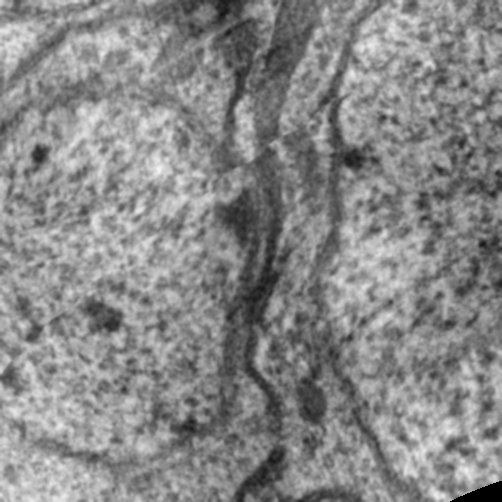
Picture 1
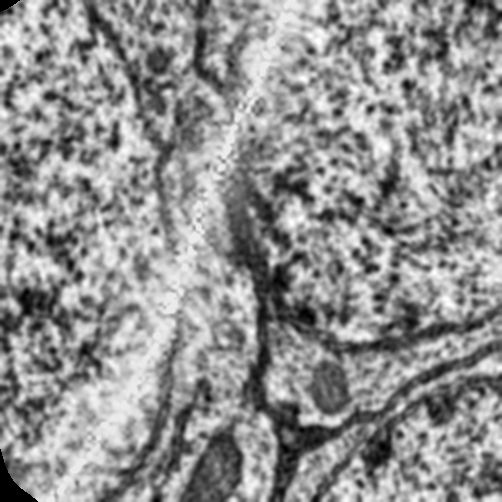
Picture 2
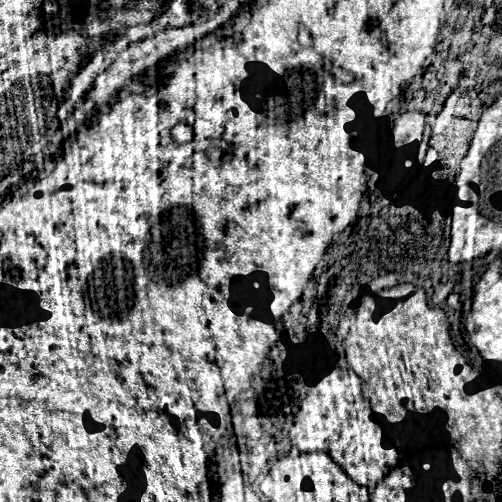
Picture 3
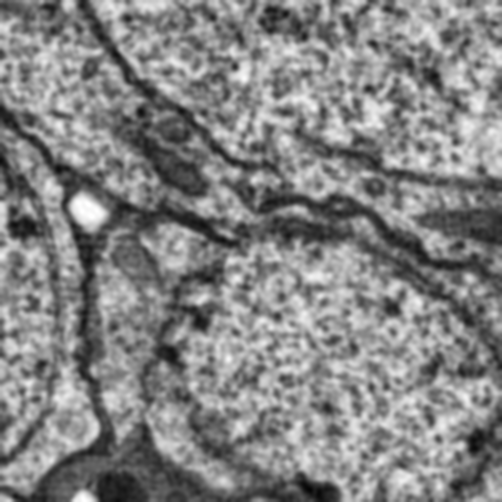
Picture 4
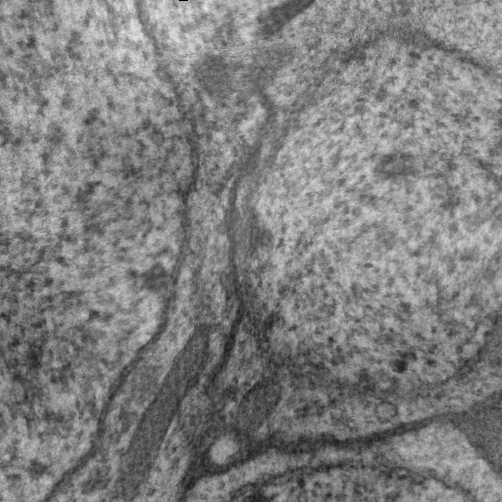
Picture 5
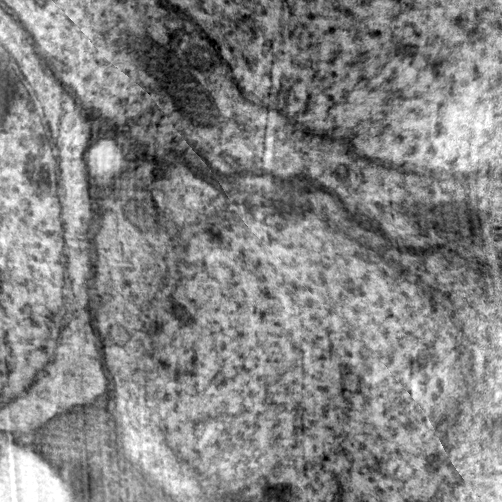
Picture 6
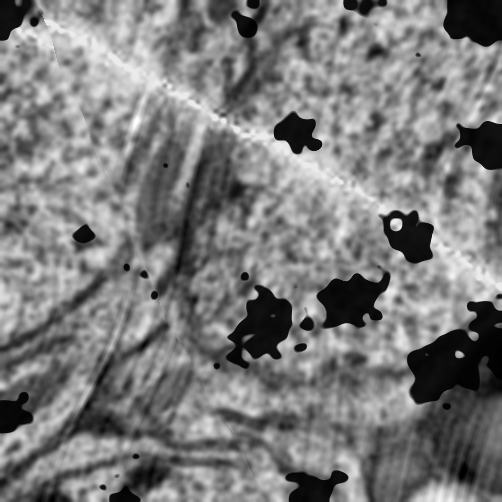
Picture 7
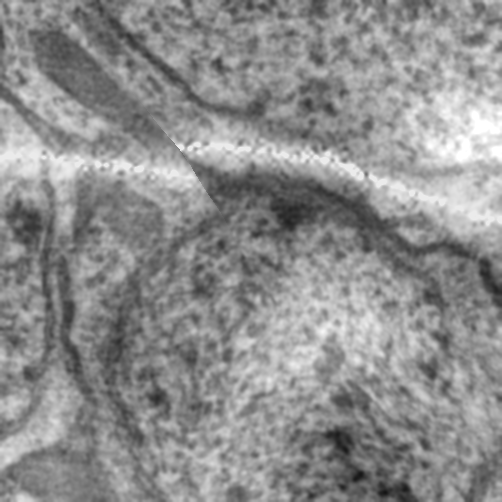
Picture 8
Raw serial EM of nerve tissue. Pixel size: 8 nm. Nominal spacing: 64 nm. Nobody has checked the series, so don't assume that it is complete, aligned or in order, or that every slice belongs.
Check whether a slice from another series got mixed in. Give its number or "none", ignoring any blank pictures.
3

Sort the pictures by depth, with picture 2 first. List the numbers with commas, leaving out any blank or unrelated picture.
2, 7, 8, 1, 5, 6, 4

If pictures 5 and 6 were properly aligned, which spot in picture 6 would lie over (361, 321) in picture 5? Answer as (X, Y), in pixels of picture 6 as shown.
(210, 337)

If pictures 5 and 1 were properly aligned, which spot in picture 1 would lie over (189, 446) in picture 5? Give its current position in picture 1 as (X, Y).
(243, 21)

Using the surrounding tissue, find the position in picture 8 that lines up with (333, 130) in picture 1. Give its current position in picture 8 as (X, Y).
(221, 113)

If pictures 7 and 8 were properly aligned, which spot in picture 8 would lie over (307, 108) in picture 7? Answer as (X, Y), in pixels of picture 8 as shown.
(367, 301)

